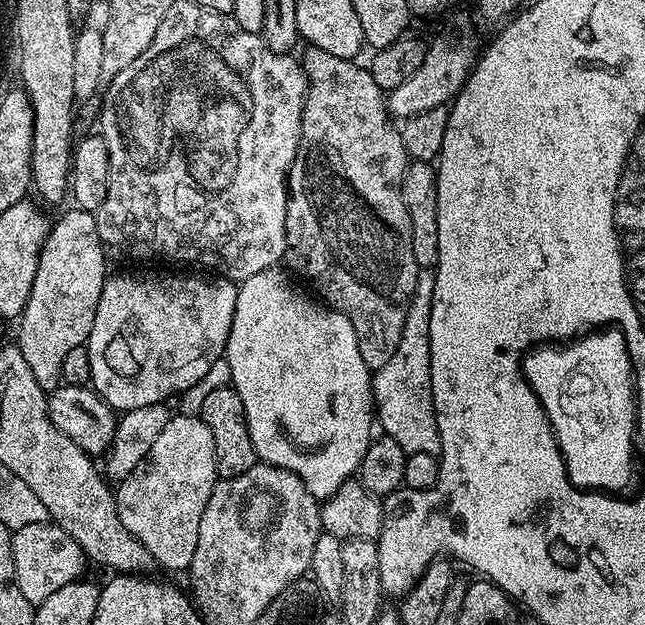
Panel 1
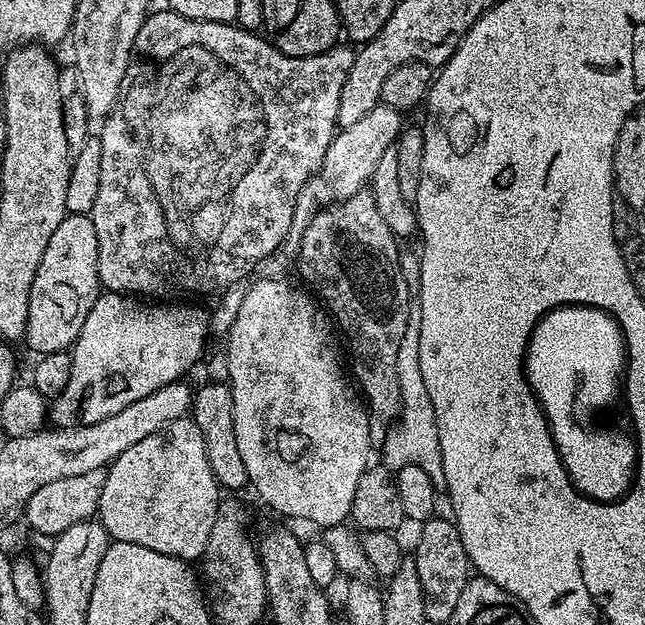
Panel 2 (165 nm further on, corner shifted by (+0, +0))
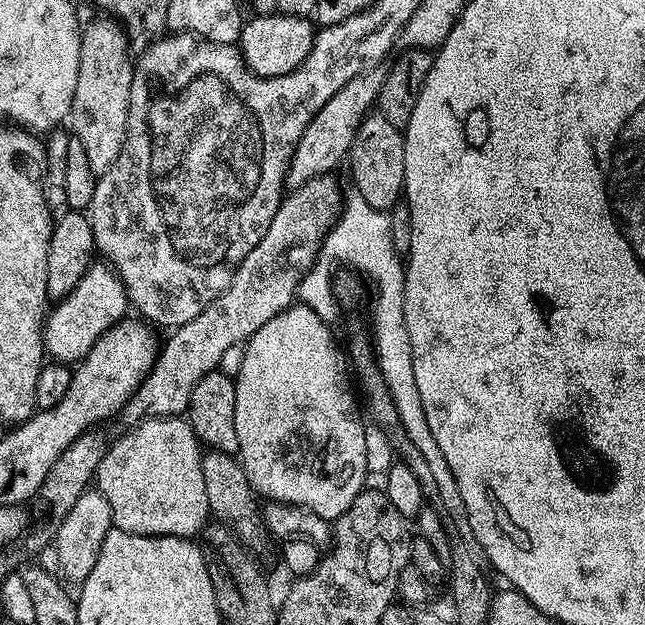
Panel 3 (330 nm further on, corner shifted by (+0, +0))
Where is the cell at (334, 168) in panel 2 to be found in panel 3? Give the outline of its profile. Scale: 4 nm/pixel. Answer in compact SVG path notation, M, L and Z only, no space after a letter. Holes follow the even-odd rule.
M335 175L319 176L302 187L289 191L270 222L270 230L262 234L262 242L246 254L238 266L230 286L198 318L175 329L168 341L163 341L156 363L140 389L124 405L122 417L125 425L135 426L145 418L154 416L180 416L187 413L190 394L206 374L217 371L222 354L230 346L241 346L270 318L285 308L291 308L297 299L302 278L309 272L320 255L320 243L329 228L336 223L342 207L340 184Z

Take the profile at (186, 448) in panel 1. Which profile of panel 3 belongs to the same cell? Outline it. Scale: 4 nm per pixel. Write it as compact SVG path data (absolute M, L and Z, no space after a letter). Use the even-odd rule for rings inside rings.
M154 416L141 420L139 424L129 427L127 431L128 433L125 436L120 436L117 440L113 439L109 443L108 452L96 468L94 477L95 487L106 498L106 502L110 502L113 525L122 530L126 530L130 534L142 534L143 536L199 537L209 523L210 513L208 510L208 499L206 498L206 481L202 479L202 445L197 440L192 425L188 423L187 419L181 418L180 416Z

